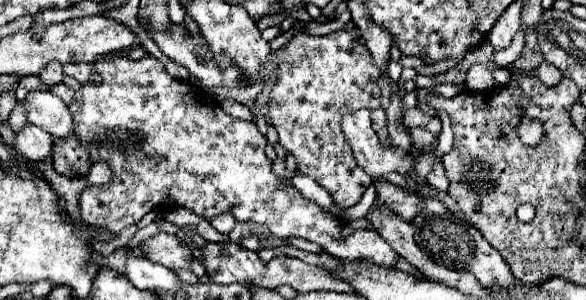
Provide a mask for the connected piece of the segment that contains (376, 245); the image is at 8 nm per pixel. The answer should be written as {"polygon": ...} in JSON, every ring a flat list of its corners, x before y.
{"polygon":[[117,58,113,62,97,60,95,72,99,74,99,80,81,86,81,90,75,92,75,100,69,104,75,120,75,134,81,146,87,148,89,160,103,160,113,168,113,178,107,186,89,186,81,192,81,218,89,226,107,228,109,232,119,234,123,228,135,226,151,208,165,206,173,200,173,204,187,206,205,220,213,220,215,216,229,212,237,222,251,220,267,224,279,238,299,236,317,242,341,260,395,268,399,254,391,250,391,246,375,230,357,230,349,238,341,238,343,224,335,216,321,212,315,202,303,198,295,188,285,188,281,184,281,178,271,172,271,160,265,156,265,136,261,136,253,122,225,114,219,102,207,94,195,94,195,86,191,82,171,78,157,58]]}

